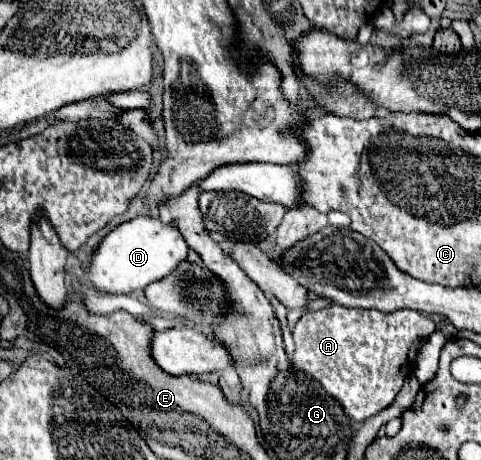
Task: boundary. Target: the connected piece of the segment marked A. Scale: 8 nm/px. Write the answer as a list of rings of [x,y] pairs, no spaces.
[[[330,305],[326,309],[314,311],[314,313],[304,313],[298,323],[292,329],[294,337],[294,355],[292,363],[296,365],[298,371],[304,371],[318,379],[326,393],[334,395],[344,407],[344,411],[358,423],[366,421],[368,417],[380,413],[388,405],[392,405],[394,397],[402,389],[404,379],[412,373],[414,369],[414,359],[418,355],[418,347],[422,339],[432,335],[436,331],[436,323],[428,317],[424,317],[418,311],[402,309],[402,311],[392,311],[392,313],[382,313],[374,309],[348,309],[342,305]]]

